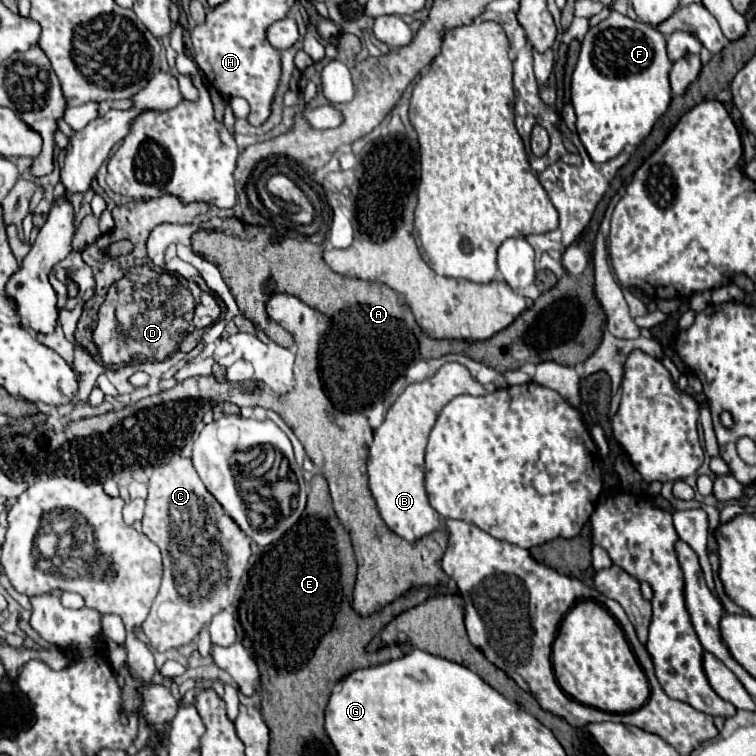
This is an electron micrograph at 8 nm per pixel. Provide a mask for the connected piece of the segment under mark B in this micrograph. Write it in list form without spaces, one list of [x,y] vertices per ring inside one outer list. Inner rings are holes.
[[[457,362],[443,364],[435,376],[409,384],[405,392],[389,408],[385,422],[375,430],[375,440],[369,447],[367,459],[368,486],[377,502],[379,514],[385,524],[401,538],[415,542],[425,534],[439,528],[439,514],[429,506],[425,492],[425,446],[431,428],[443,406],[461,394],[483,396],[493,392],[495,386],[479,384],[465,366]]]

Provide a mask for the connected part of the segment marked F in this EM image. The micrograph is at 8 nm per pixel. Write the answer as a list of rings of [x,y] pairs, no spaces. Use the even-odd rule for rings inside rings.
[[[611,12],[609,18],[591,26],[581,42],[579,62],[571,74],[571,104],[577,116],[579,138],[593,162],[607,162],[627,146],[641,144],[643,138],[651,132],[653,124],[665,114],[671,102],[669,70],[671,60],[665,50],[665,38],[661,32],[645,22],[631,20],[625,14]]]

